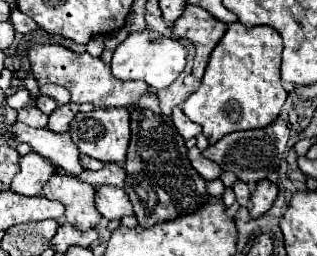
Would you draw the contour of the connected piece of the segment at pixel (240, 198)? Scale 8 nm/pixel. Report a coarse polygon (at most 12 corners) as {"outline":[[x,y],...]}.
{"outline":[[242,181],[232,185],[236,201],[242,207],[250,205],[250,187]]}

